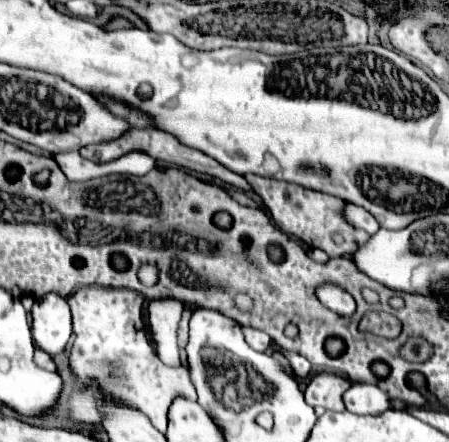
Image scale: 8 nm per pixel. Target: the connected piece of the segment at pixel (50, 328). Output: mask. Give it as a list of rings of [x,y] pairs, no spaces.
[[[49,292],[43,298],[35,300],[31,316],[33,316],[31,334],[35,344],[51,356],[61,354],[69,342],[69,336],[73,334],[67,298],[63,298],[57,292]]]

